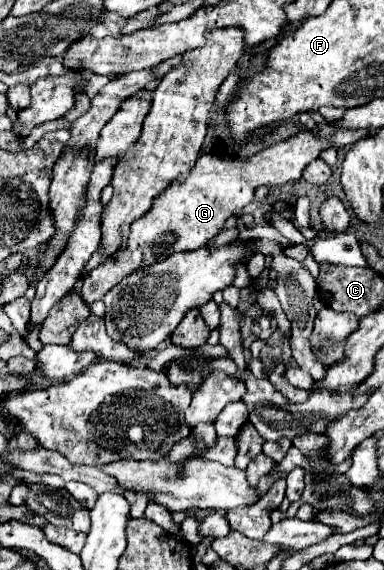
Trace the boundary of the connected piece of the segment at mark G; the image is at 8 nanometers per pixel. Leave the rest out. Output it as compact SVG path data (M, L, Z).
M337 128L335 134L323 138L319 134L311 132L297 132L295 136L273 144L265 148L263 152L247 158L247 160L225 160L215 154L201 154L187 178L187 182L179 182L179 186L171 186L159 202L155 202L155 210L147 214L147 218L139 218L139 222L131 224L131 234L127 248L117 254L117 258L111 258L111 262L105 262L97 266L85 280L81 288L81 296L87 304L93 304L95 300L101 300L117 282L121 282L127 274L151 266L163 258L167 258L171 252L187 252L197 250L199 246L205 246L211 238L215 238L229 216L243 216L243 208L253 200L253 192L269 184L269 188L283 186L287 182L297 182L301 178L303 168L319 158L319 154L327 148L345 148L347 144L355 144L357 140L365 138L367 130L343 130Z

